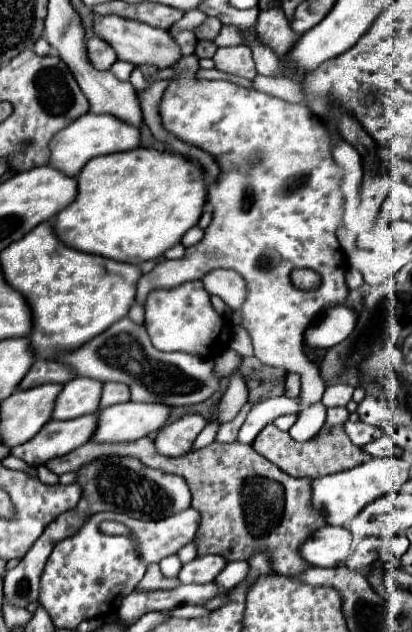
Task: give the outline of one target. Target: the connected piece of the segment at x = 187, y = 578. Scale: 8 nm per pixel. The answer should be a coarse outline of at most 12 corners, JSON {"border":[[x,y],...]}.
{"border":[[196,556],[182,566],[182,584],[212,582],[226,560],[220,556]]}

